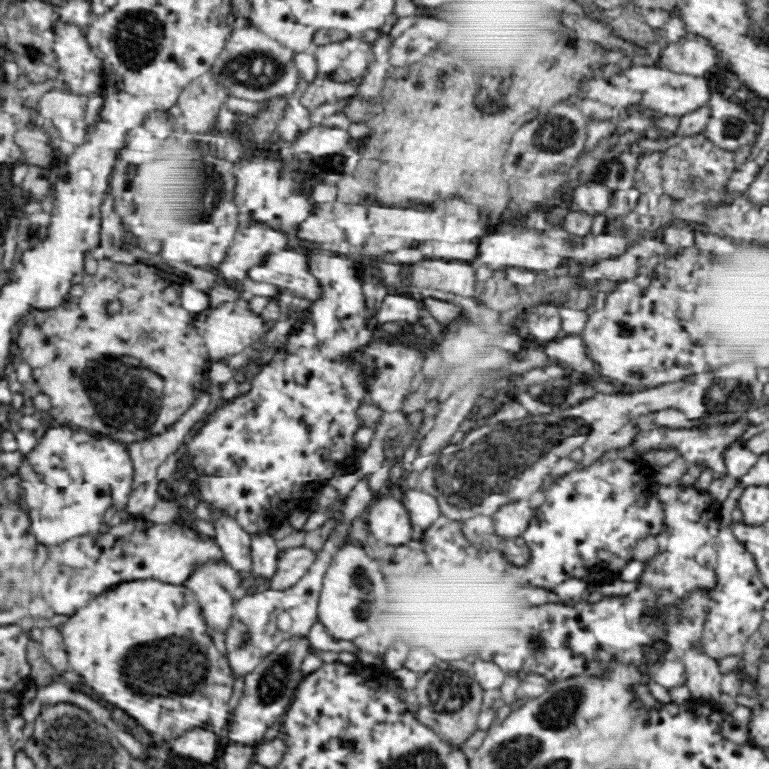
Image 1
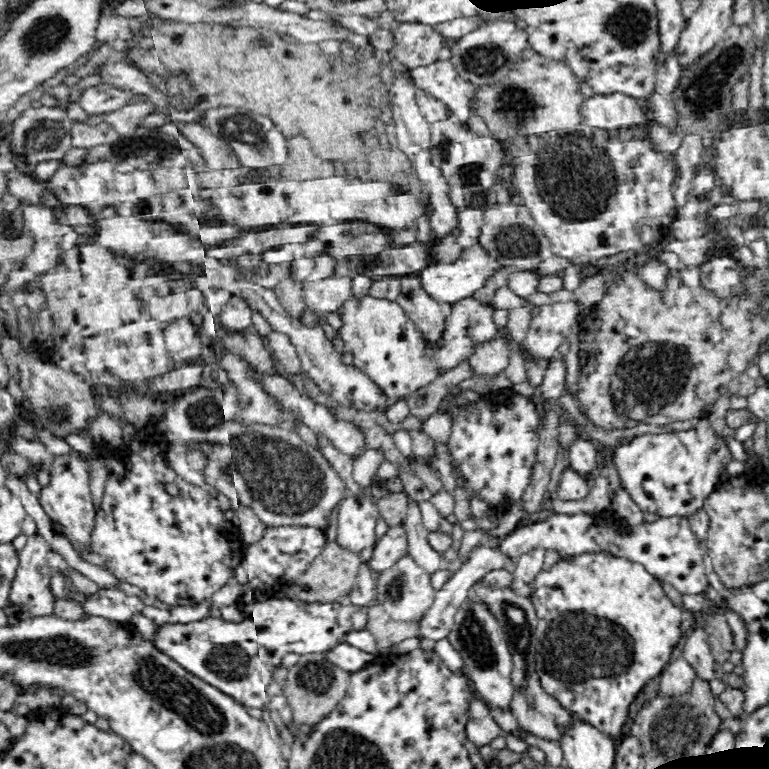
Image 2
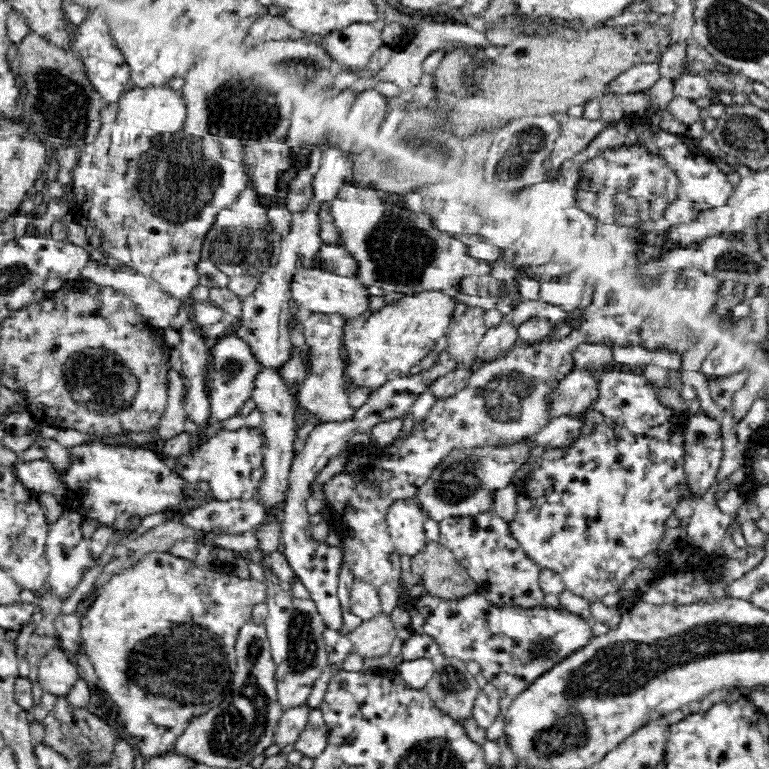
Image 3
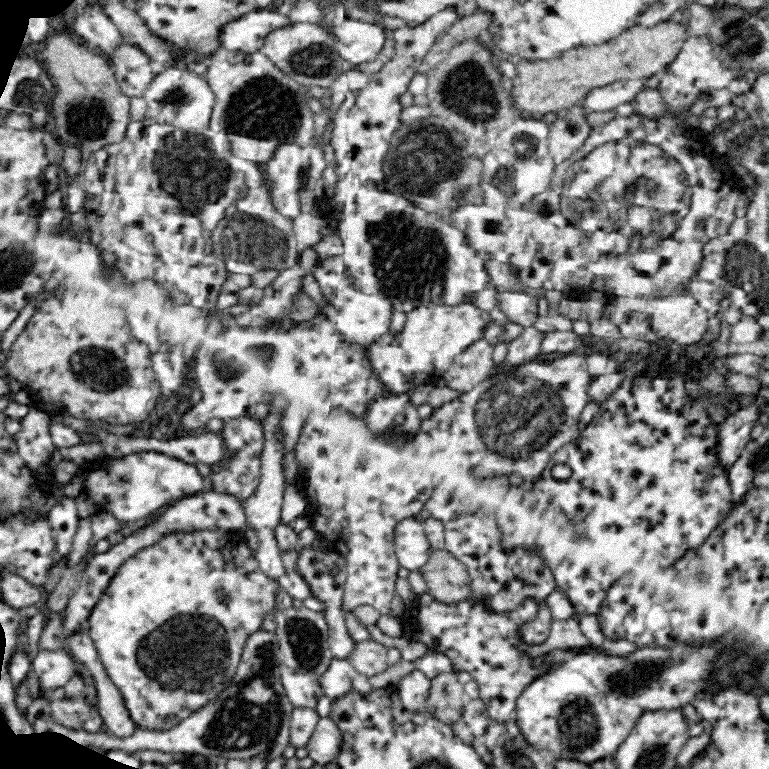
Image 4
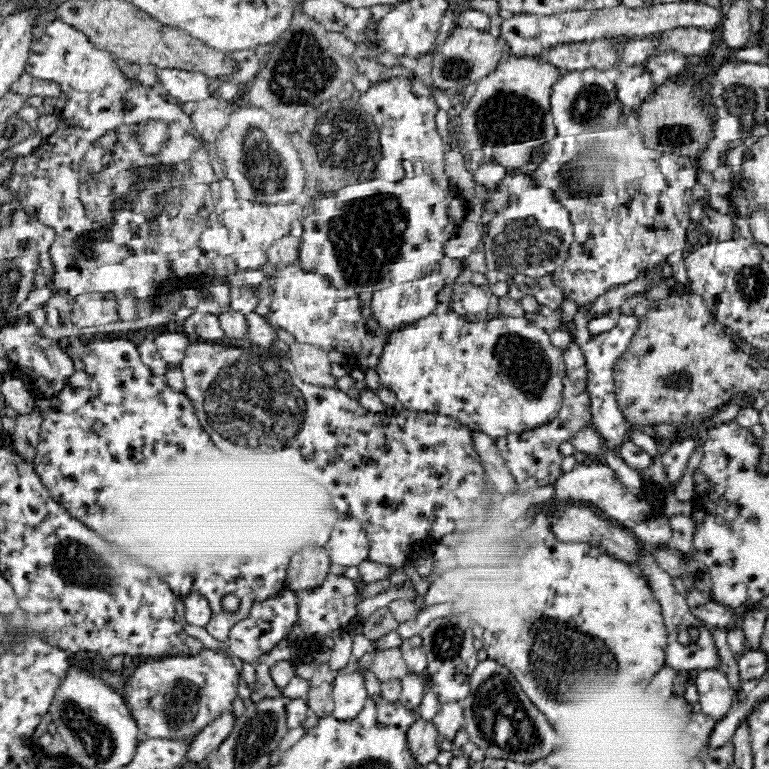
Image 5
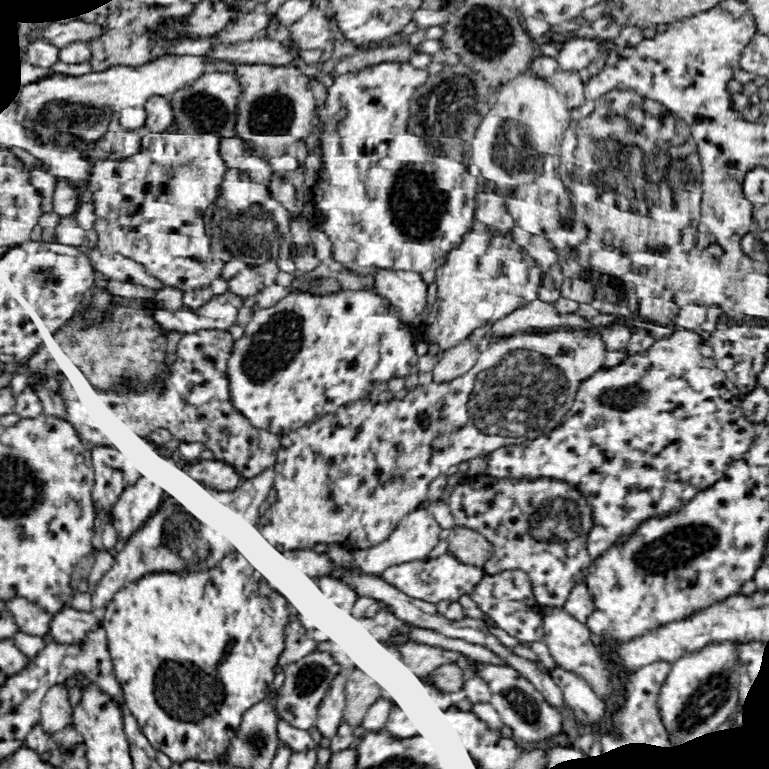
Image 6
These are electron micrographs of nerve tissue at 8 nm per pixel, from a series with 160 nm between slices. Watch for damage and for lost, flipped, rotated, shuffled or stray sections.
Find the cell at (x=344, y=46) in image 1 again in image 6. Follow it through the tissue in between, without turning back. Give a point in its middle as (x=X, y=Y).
(x=371, y=8)

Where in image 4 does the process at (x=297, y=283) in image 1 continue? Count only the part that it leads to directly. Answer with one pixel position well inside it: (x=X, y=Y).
(x=360, y=319)

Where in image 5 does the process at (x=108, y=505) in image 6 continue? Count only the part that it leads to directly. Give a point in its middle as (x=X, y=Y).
(x=676, y=458)

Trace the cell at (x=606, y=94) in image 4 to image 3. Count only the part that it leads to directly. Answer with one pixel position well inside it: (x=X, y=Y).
(x=639, y=78)

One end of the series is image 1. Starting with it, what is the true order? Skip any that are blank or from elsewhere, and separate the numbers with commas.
1, 2, 3, 4, 5, 6

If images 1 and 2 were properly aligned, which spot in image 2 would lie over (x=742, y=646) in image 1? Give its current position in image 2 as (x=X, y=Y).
(x=23, y=654)

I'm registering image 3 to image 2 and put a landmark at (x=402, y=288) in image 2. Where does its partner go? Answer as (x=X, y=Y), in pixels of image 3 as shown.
(x=357, y=299)

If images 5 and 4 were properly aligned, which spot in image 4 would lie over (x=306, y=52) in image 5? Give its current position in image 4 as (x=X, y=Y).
(x=468, y=65)

